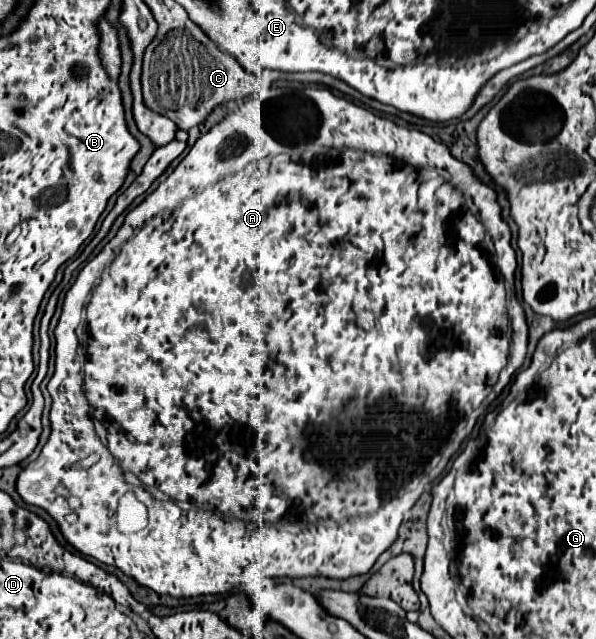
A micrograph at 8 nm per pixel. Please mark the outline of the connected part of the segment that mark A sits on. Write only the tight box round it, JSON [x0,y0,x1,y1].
[19,88,525,598]

